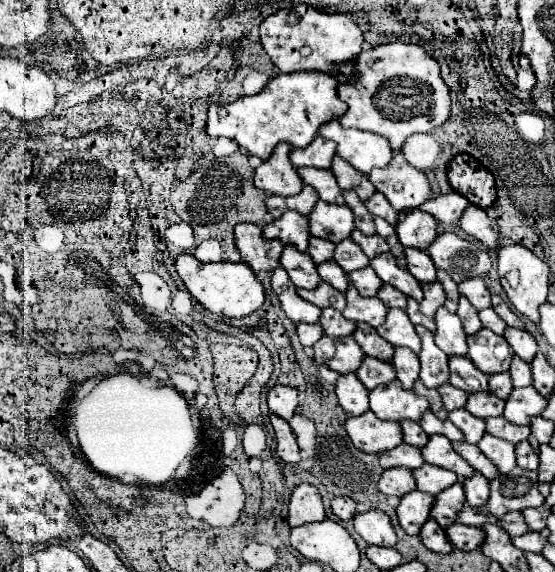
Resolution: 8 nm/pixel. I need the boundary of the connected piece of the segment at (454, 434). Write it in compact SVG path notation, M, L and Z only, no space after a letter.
M425 412L423 416L421 416L421 420L419 420L419 426L431 436L431 434L443 434L443 436L447 436L451 442L455 442L455 440L463 440L463 432L455 426L455 424L451 424L449 420L439 420L433 412Z

